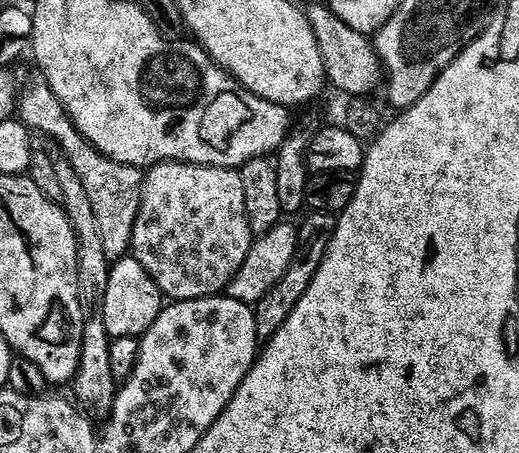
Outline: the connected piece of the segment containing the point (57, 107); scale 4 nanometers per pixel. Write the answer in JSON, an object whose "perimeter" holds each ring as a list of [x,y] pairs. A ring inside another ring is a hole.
{"perimeter":[[[53,95],[47,96],[47,101],[40,102],[38,109],[25,116],[24,121],[31,130],[39,129],[40,132],[47,133],[51,137],[49,140],[59,145],[64,155],[71,161],[72,168],[80,175],[85,194],[92,203],[100,239],[103,240],[104,255],[111,263],[121,261],[131,252],[132,231],[136,227],[142,202],[143,170],[124,163],[116,163],[111,157],[104,156],[99,149],[93,149],[81,131],[74,126],[74,121],[60,103],[60,99],[56,99]]]}

